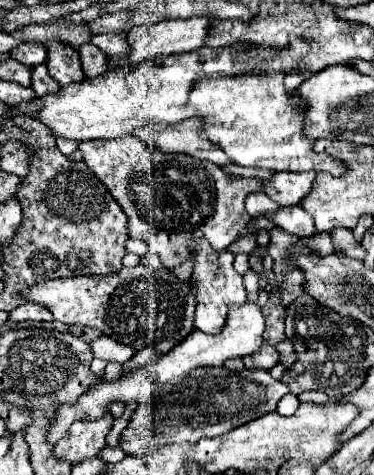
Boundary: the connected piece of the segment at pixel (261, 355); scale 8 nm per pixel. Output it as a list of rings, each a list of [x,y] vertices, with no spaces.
[[[264,344],[258,352],[254,352],[254,354],[250,356],[250,362],[248,362],[248,356],[244,356],[242,360],[244,360],[246,368],[268,368],[268,370],[270,370],[270,368],[274,368],[274,366],[278,364],[280,354],[276,352],[276,348]]]

